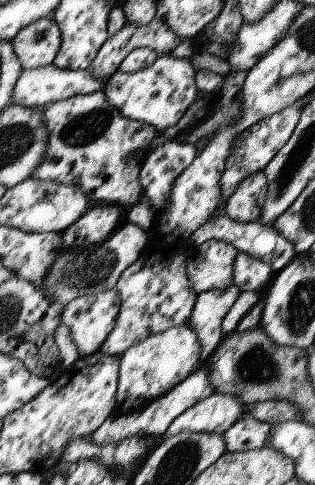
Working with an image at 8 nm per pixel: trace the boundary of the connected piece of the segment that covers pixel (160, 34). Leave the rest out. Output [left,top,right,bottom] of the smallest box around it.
[87,17,182,81]

